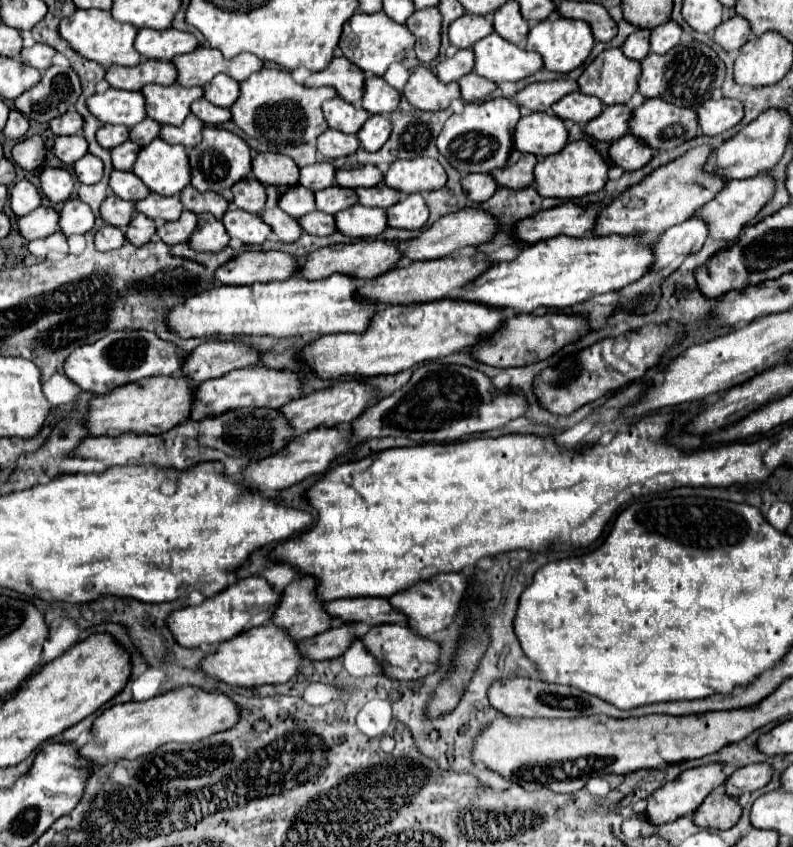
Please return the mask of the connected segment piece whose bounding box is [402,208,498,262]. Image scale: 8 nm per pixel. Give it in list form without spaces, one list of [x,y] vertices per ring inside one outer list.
[[[462,208],[458,212],[446,214],[440,220],[436,220],[430,228],[422,230],[420,236],[412,238],[408,246],[402,248],[402,258],[416,262],[416,260],[434,260],[434,258],[444,258],[454,250],[466,248],[466,246],[478,246],[482,242],[488,242],[498,230],[498,222],[492,214],[478,210],[478,208]]]

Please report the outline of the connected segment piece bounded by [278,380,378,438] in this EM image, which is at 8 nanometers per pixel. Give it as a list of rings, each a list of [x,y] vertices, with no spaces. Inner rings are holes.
[[[336,382],[332,388],[326,388],[326,390],[318,390],[310,396],[302,396],[298,400],[292,400],[290,404],[284,404],[282,408],[278,408],[278,412],[288,420],[288,424],[294,428],[294,434],[292,438],[298,438],[306,432],[310,432],[312,428],[332,428],[332,426],[338,426],[338,424],[350,424],[352,420],[356,420],[356,416],[362,414],[362,410],[366,410],[366,406],[370,402],[376,400],[376,390],[372,390],[370,386],[366,384],[360,384],[360,382]]]

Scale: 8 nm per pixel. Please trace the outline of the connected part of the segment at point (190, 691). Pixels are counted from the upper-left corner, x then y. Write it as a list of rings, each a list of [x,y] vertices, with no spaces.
[[[182,686],[144,702],[116,704],[104,710],[92,726],[92,740],[80,748],[80,756],[96,766],[116,760],[136,760],[168,742],[194,742],[236,724],[236,704],[220,692],[204,692],[194,686]]]

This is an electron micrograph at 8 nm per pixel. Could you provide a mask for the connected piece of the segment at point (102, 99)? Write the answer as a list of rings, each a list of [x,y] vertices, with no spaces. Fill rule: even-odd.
[[[108,88],[102,94],[94,94],[86,100],[86,108],[102,124],[124,124],[128,128],[136,126],[146,118],[146,104],[140,92],[126,92]]]

